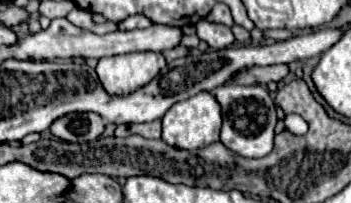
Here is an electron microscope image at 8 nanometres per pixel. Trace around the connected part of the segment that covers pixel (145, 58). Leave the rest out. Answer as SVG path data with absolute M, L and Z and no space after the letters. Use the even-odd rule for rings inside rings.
M161 52L117 54L99 60L97 76L109 94L125 96L151 82L165 64L167 62Z

